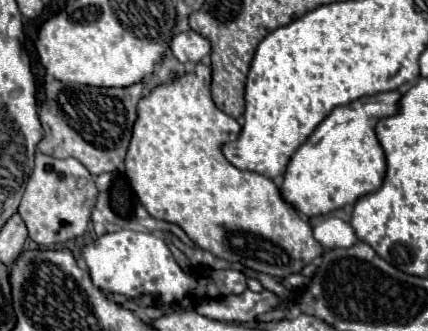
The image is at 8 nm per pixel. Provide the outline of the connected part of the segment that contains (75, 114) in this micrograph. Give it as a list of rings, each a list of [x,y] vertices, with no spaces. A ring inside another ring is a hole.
[[[48,79],[44,89],[46,101],[40,107],[44,139],[38,143],[38,149],[58,159],[74,157],[92,175],[116,171],[124,161],[132,137],[132,125],[136,121],[136,103],[142,97],[142,83],[106,89],[90,85],[70,85],[56,79]]]

